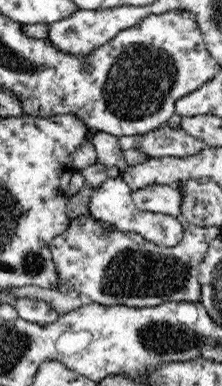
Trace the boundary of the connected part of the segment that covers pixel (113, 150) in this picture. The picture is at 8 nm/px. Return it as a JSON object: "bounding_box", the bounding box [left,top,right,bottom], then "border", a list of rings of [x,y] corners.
{"bounding_box":[92,132,129,177],"border":[[[98,132],[92,135],[92,140],[97,154],[96,164],[105,167],[107,176],[121,177],[129,165],[118,144],[118,137],[106,132]]]}

